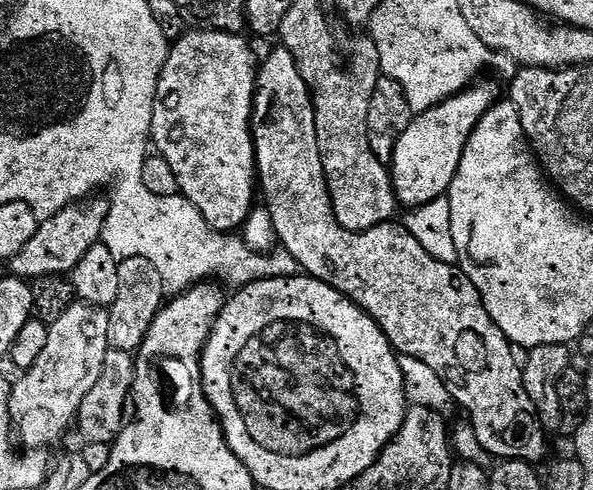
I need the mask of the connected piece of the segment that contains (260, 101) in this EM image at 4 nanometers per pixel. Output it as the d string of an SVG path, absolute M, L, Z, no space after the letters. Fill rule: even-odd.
M277 48L257 67L258 89L254 98L254 159L258 165L257 181L260 194L266 197L270 226L279 238L281 249L297 260L309 277L328 284L345 294L384 332L399 355L407 354L423 361L440 376L453 398L453 405L463 410L465 417L491 459L522 461L538 464L549 452L548 431L540 420L532 396L524 388L522 366L514 355L514 346L488 316L476 284L457 265L441 262L424 248L421 237L413 229L391 220L367 230L346 230L336 220L330 189L326 183L324 160L316 136L314 99L300 76L300 68L284 48Z

